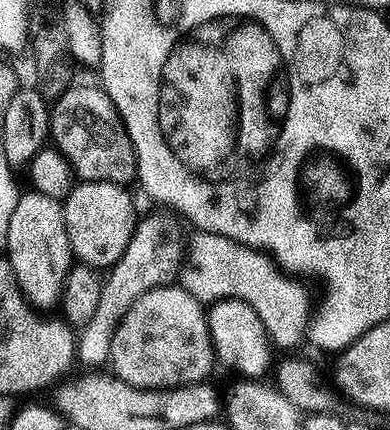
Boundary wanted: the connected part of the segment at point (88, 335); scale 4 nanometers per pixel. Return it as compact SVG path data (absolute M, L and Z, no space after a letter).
M166 212L158 213L162 214L150 214L135 225L132 240L128 240L128 248L124 248L124 256L120 256L120 260L109 267L105 275L100 301L92 320L88 320L88 324L77 331L76 358L79 363L86 365L83 367L105 367L110 361L112 336L128 308L132 308L132 304L136 304L144 292L155 290L157 286L169 286L179 277L188 242L184 234L182 238L177 217Z

